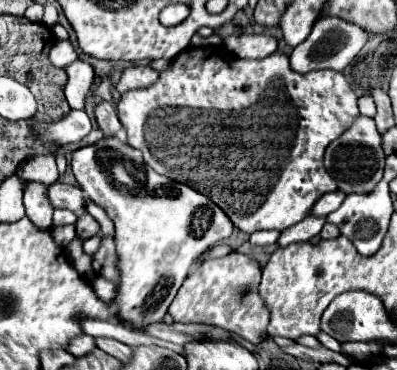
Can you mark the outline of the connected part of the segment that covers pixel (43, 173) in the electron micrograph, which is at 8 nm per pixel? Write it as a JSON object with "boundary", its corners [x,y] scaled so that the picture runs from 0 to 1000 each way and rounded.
{"boundary":[[[91,419],[91,424],[76,424],[40,468],[60,489],[106,489],[116,500],[136,495],[151,478],[146,462],[141,462],[136,419]]]}

